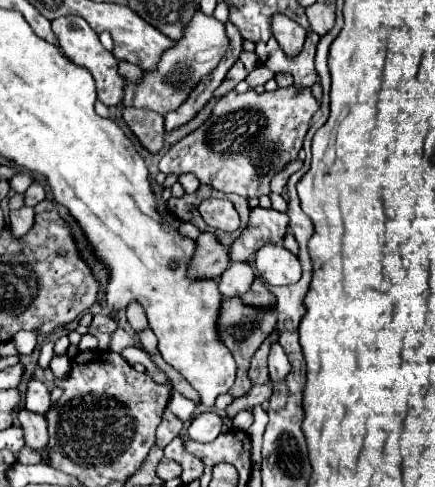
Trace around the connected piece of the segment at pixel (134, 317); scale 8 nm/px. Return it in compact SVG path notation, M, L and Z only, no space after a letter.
M131 301L127 305L127 321L131 323L131 327L139 333L141 329L147 327L147 317L143 313L143 307L137 303L137 301Z

